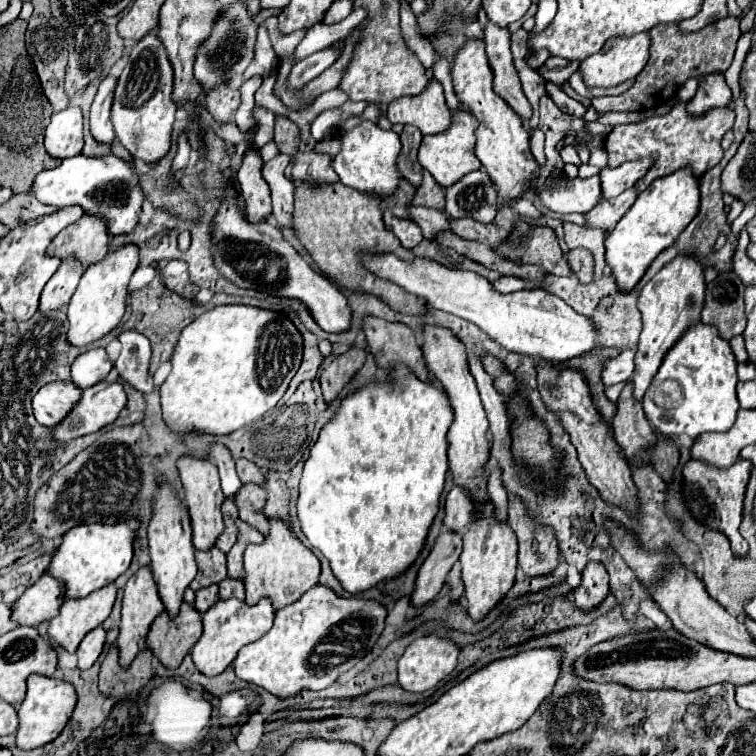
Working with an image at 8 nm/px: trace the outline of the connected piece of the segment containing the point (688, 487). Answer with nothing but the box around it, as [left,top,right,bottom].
[681,458,751,556]

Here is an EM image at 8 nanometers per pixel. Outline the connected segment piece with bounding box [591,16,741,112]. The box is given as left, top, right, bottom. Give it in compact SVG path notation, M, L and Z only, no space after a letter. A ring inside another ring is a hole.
M727 16L715 24L709 24L707 28L683 34L675 24L657 24L649 30L651 36L651 48L649 48L649 62L639 72L633 88L629 88L621 96L603 96L591 100L591 106L597 112L637 112L647 108L657 108L665 102L669 102L675 92L693 76L701 76L707 72L725 72L733 62L735 46L741 36L739 32L739 18Z

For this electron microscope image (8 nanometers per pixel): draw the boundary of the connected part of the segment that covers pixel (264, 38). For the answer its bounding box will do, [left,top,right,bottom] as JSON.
[243,24,279,80]

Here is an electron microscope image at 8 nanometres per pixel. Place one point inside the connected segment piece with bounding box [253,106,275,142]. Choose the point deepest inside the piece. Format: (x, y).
(265, 117)

